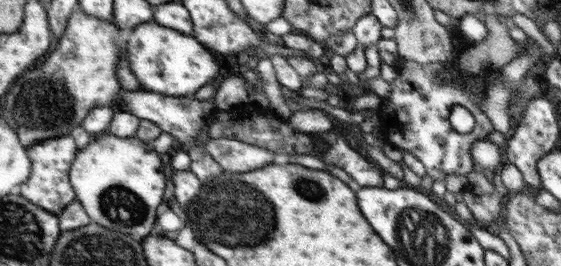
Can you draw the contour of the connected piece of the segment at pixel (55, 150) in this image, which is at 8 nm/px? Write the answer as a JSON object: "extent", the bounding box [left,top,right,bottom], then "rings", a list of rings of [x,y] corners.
{"extent":[18,134,79,214],"rings":[[[69,134],[61,138],[41,140],[41,142],[31,145],[29,152],[34,165],[34,174],[31,174],[30,179],[22,184],[18,191],[33,204],[37,204],[49,212],[60,214],[78,196],[74,185],[71,186],[70,180],[71,167],[79,152],[75,138]]]}

